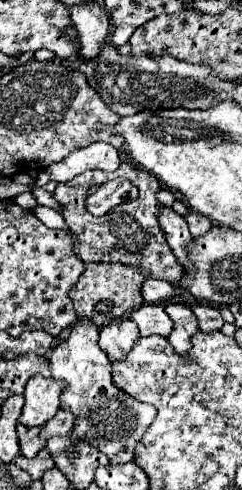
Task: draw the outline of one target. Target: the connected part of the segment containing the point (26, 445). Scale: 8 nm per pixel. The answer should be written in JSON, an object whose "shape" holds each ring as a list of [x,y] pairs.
{"shape":[[[17,426],[17,436],[19,436],[19,446],[21,446],[21,454],[25,458],[35,458],[37,452],[41,448],[45,448],[45,440],[37,440],[39,438],[39,426],[35,428],[25,428],[25,426]]]}

